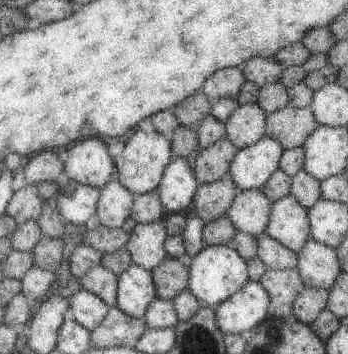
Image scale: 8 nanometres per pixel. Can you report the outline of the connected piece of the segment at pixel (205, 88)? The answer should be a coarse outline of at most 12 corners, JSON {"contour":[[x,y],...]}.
{"contour":[[238,67],[209,74],[198,92],[213,103],[236,98],[244,77]]}

